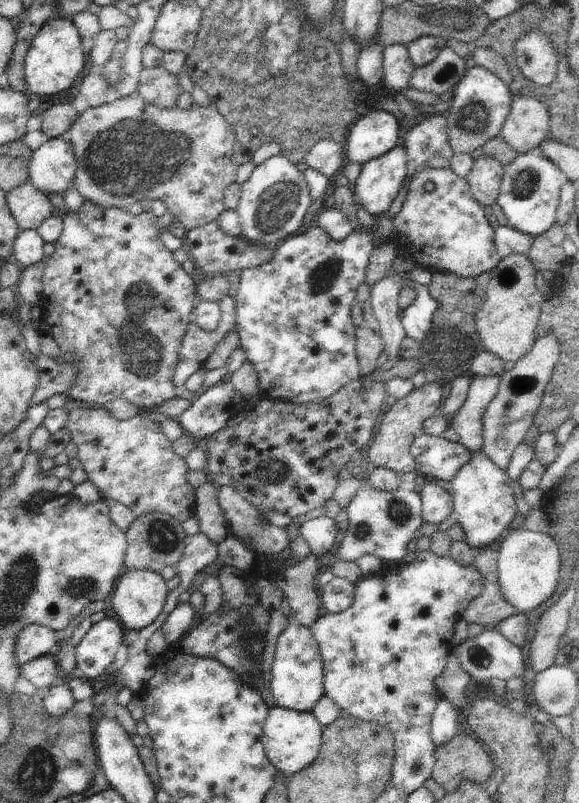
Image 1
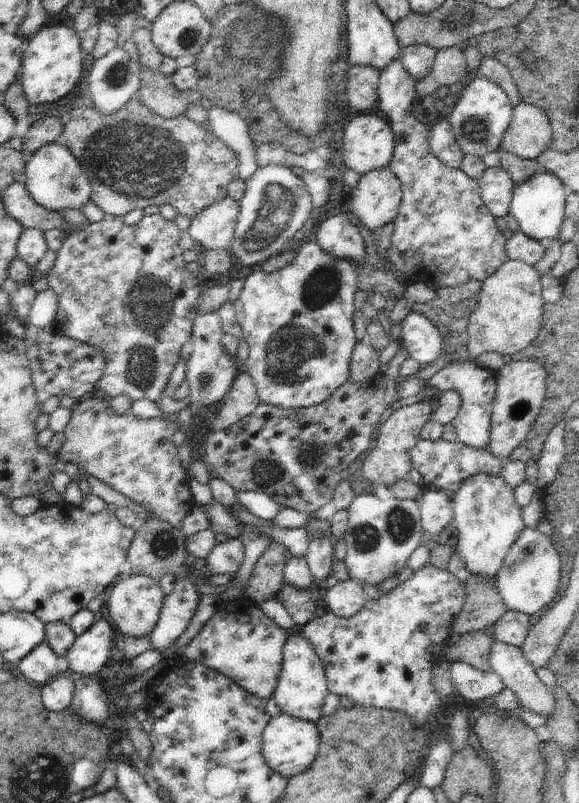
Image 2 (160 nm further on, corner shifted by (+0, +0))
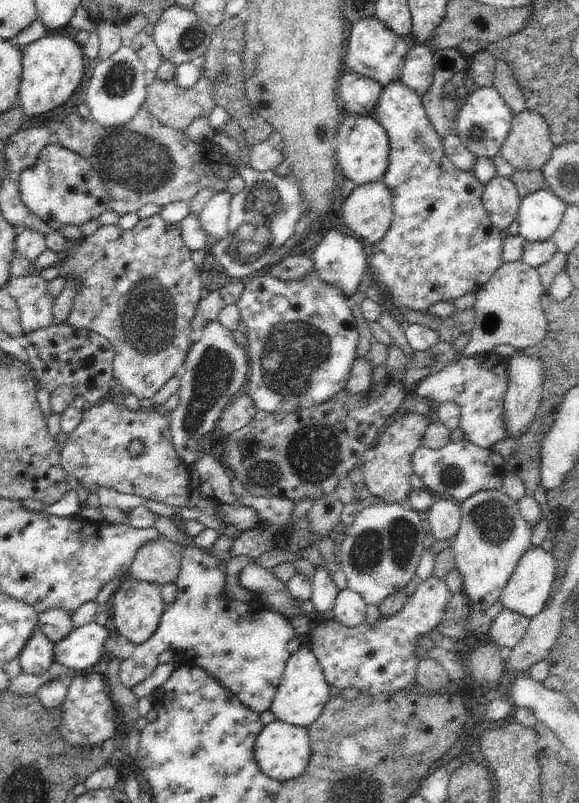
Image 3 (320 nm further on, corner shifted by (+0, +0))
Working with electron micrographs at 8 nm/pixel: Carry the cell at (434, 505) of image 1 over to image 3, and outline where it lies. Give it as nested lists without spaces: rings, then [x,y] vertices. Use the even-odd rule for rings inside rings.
[[[443,498],[436,500],[425,515],[431,541],[451,540],[456,537],[461,524],[458,503]]]

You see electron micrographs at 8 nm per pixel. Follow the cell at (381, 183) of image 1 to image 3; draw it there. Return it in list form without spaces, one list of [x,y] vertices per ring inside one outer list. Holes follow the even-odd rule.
[[[383,180],[370,182],[354,188],[354,191],[342,205],[342,224],[354,233],[367,249],[373,248],[388,232],[392,225],[393,207],[392,194]]]

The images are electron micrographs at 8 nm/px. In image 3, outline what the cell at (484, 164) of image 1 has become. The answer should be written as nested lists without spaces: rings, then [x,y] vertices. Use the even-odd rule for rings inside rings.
[[[494,176],[485,185],[482,204],[490,222],[498,231],[506,230],[518,217],[521,194],[514,182],[506,176]]]

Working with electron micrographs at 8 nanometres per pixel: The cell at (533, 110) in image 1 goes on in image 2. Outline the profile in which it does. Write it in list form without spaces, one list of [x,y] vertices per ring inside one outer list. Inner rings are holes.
[[[520,102],[513,107],[500,149],[523,159],[537,159],[551,147],[552,135],[553,128],[543,109],[532,103]]]

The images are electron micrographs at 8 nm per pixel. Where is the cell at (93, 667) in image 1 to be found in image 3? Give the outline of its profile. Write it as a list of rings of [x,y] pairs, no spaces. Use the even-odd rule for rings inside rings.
[[[94,621],[73,628],[66,638],[54,644],[54,661],[82,673],[101,660],[108,638],[108,628]]]

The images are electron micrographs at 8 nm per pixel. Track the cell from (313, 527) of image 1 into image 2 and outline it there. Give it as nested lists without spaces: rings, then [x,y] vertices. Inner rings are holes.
[[[323,537],[322,539],[312,539],[309,541],[306,562],[308,563],[309,571],[313,578],[313,588],[325,588],[324,582],[328,580],[329,576],[332,576],[331,568],[335,561],[334,545],[335,539],[333,537]]]

